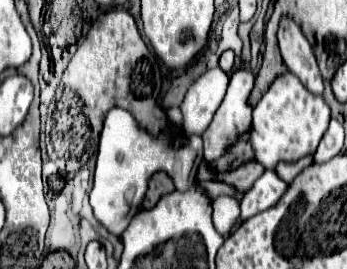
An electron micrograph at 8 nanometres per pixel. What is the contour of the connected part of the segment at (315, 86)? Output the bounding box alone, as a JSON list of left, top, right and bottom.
[277,19,323,95]

